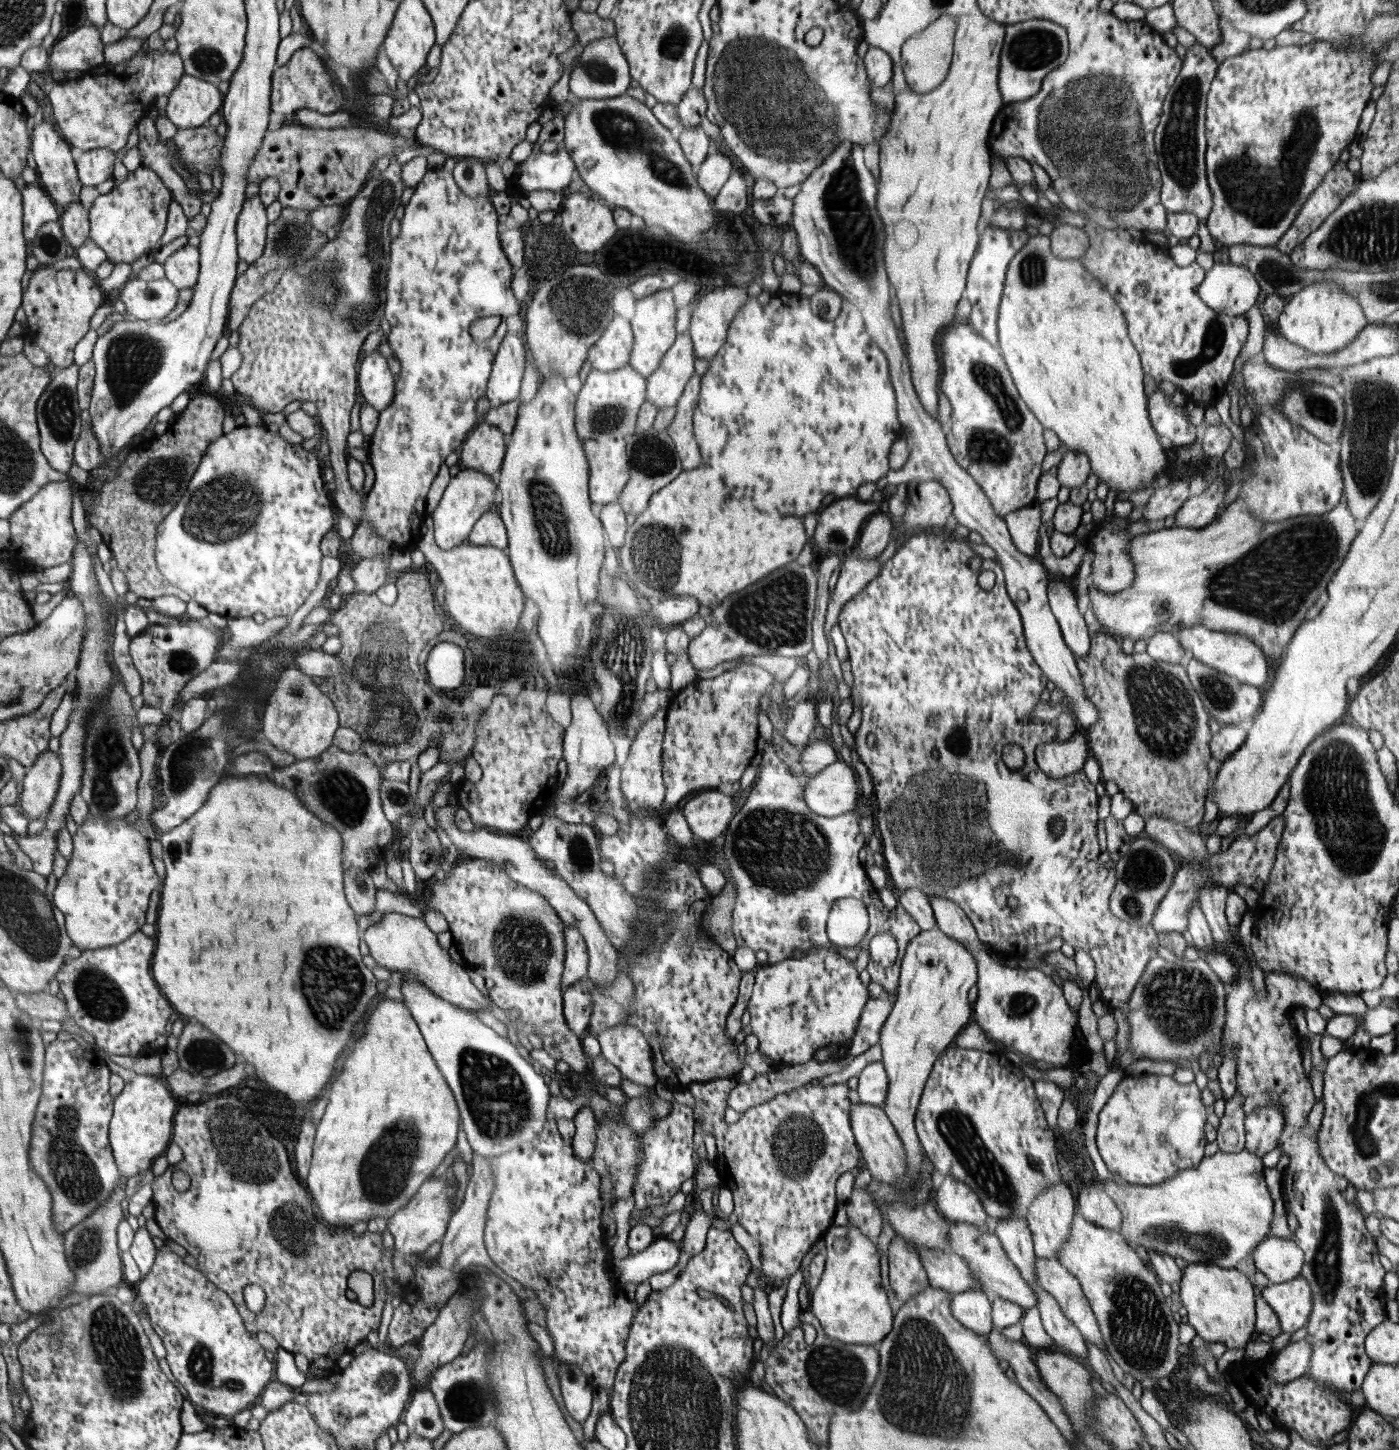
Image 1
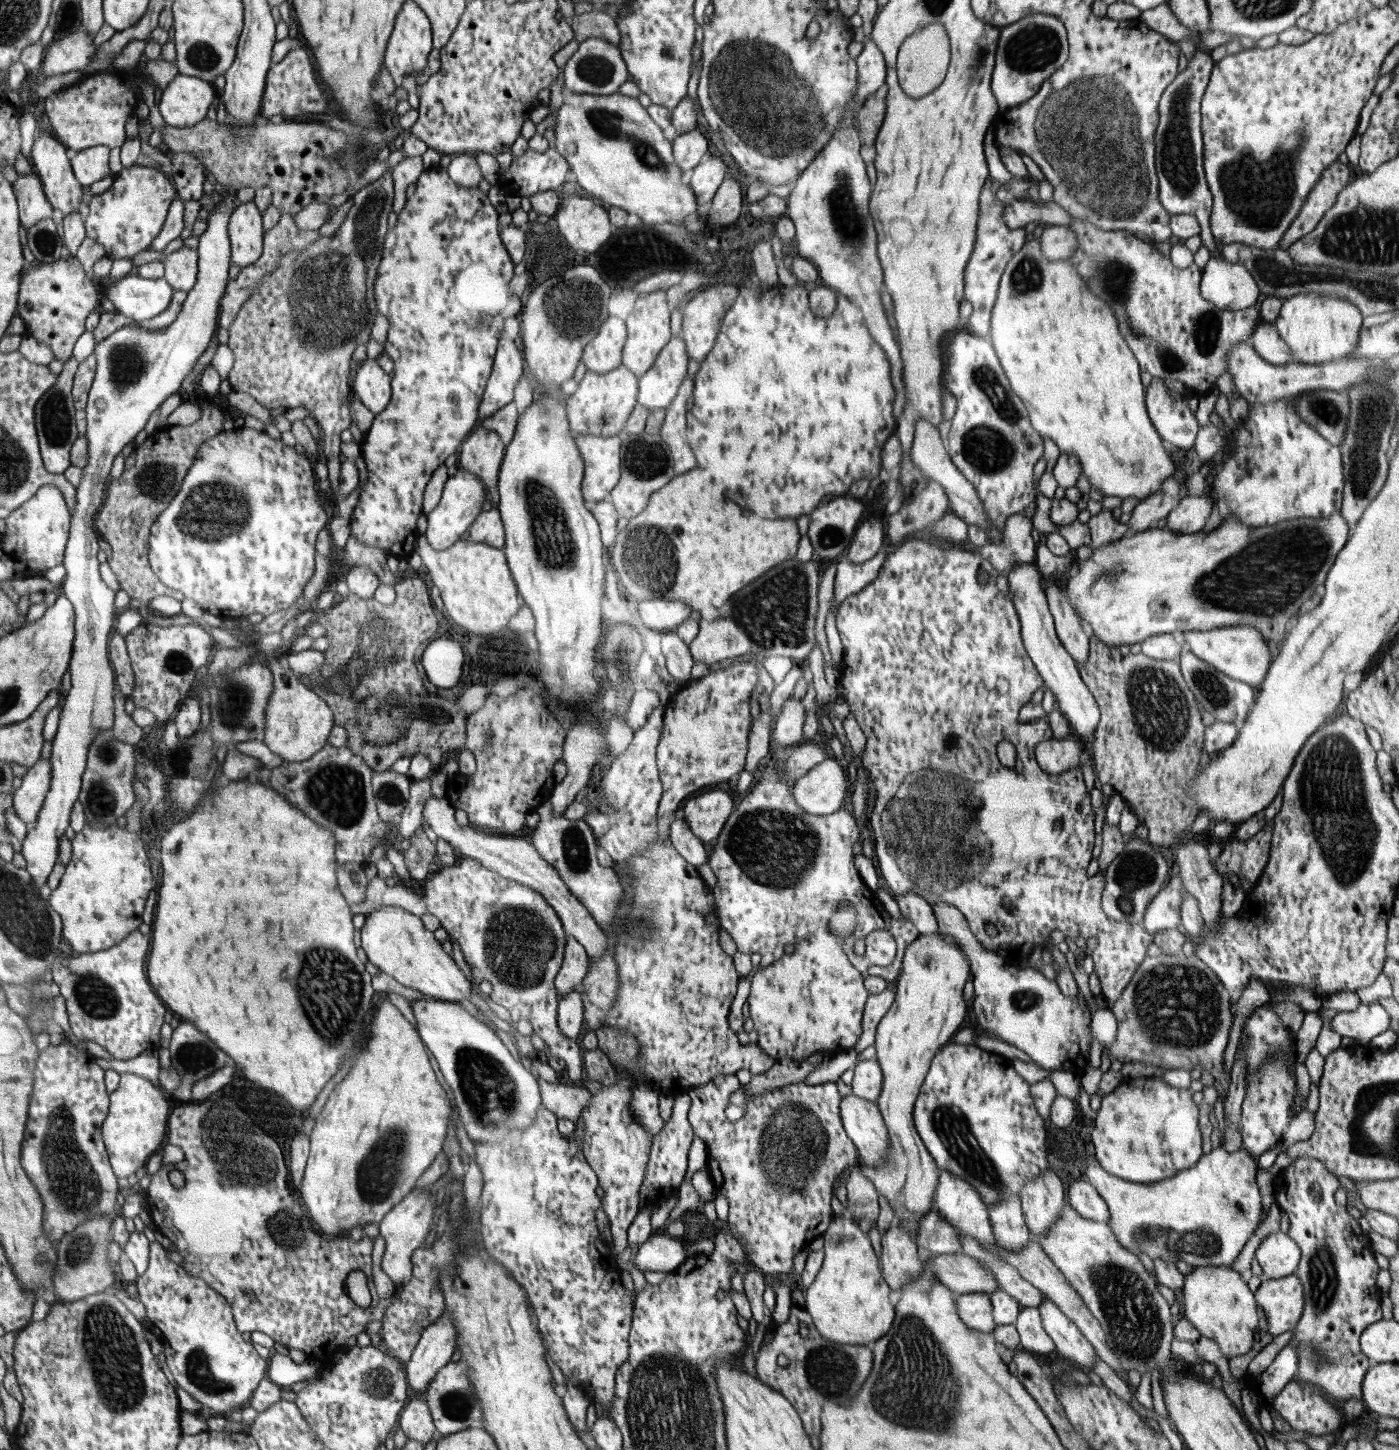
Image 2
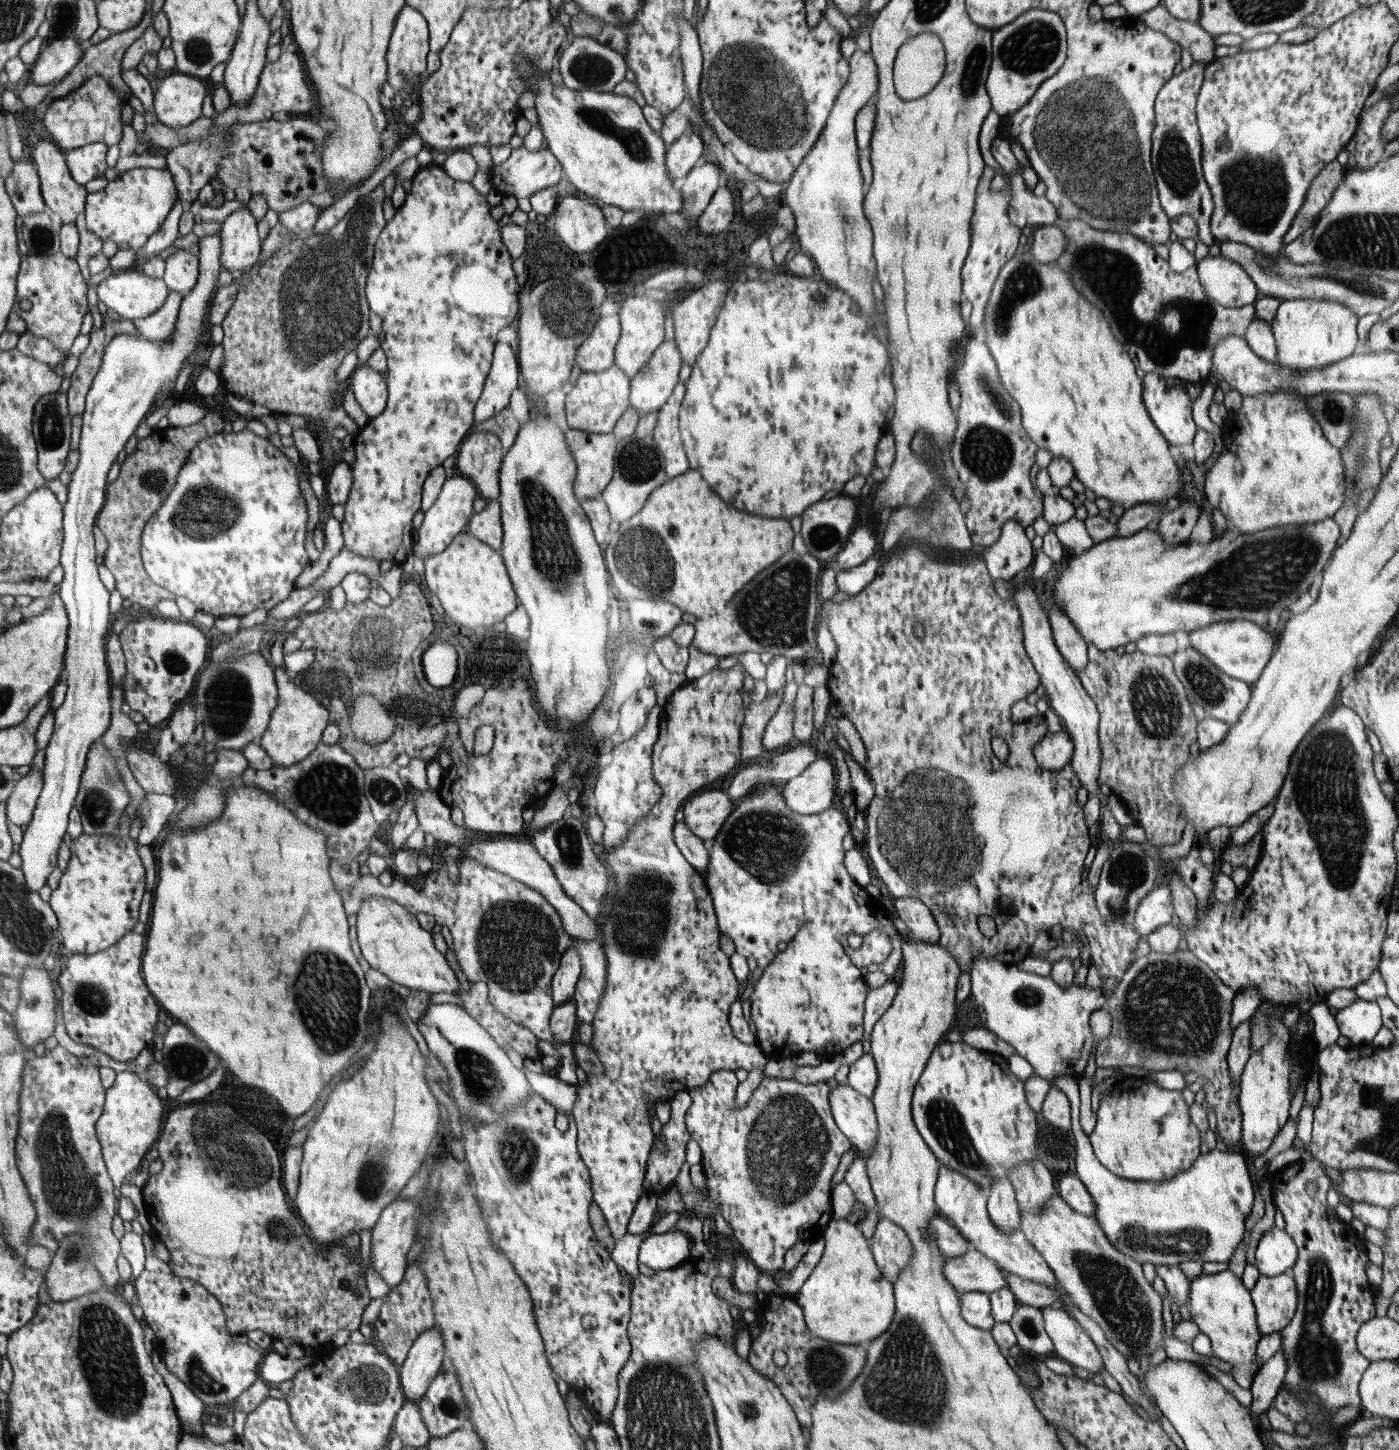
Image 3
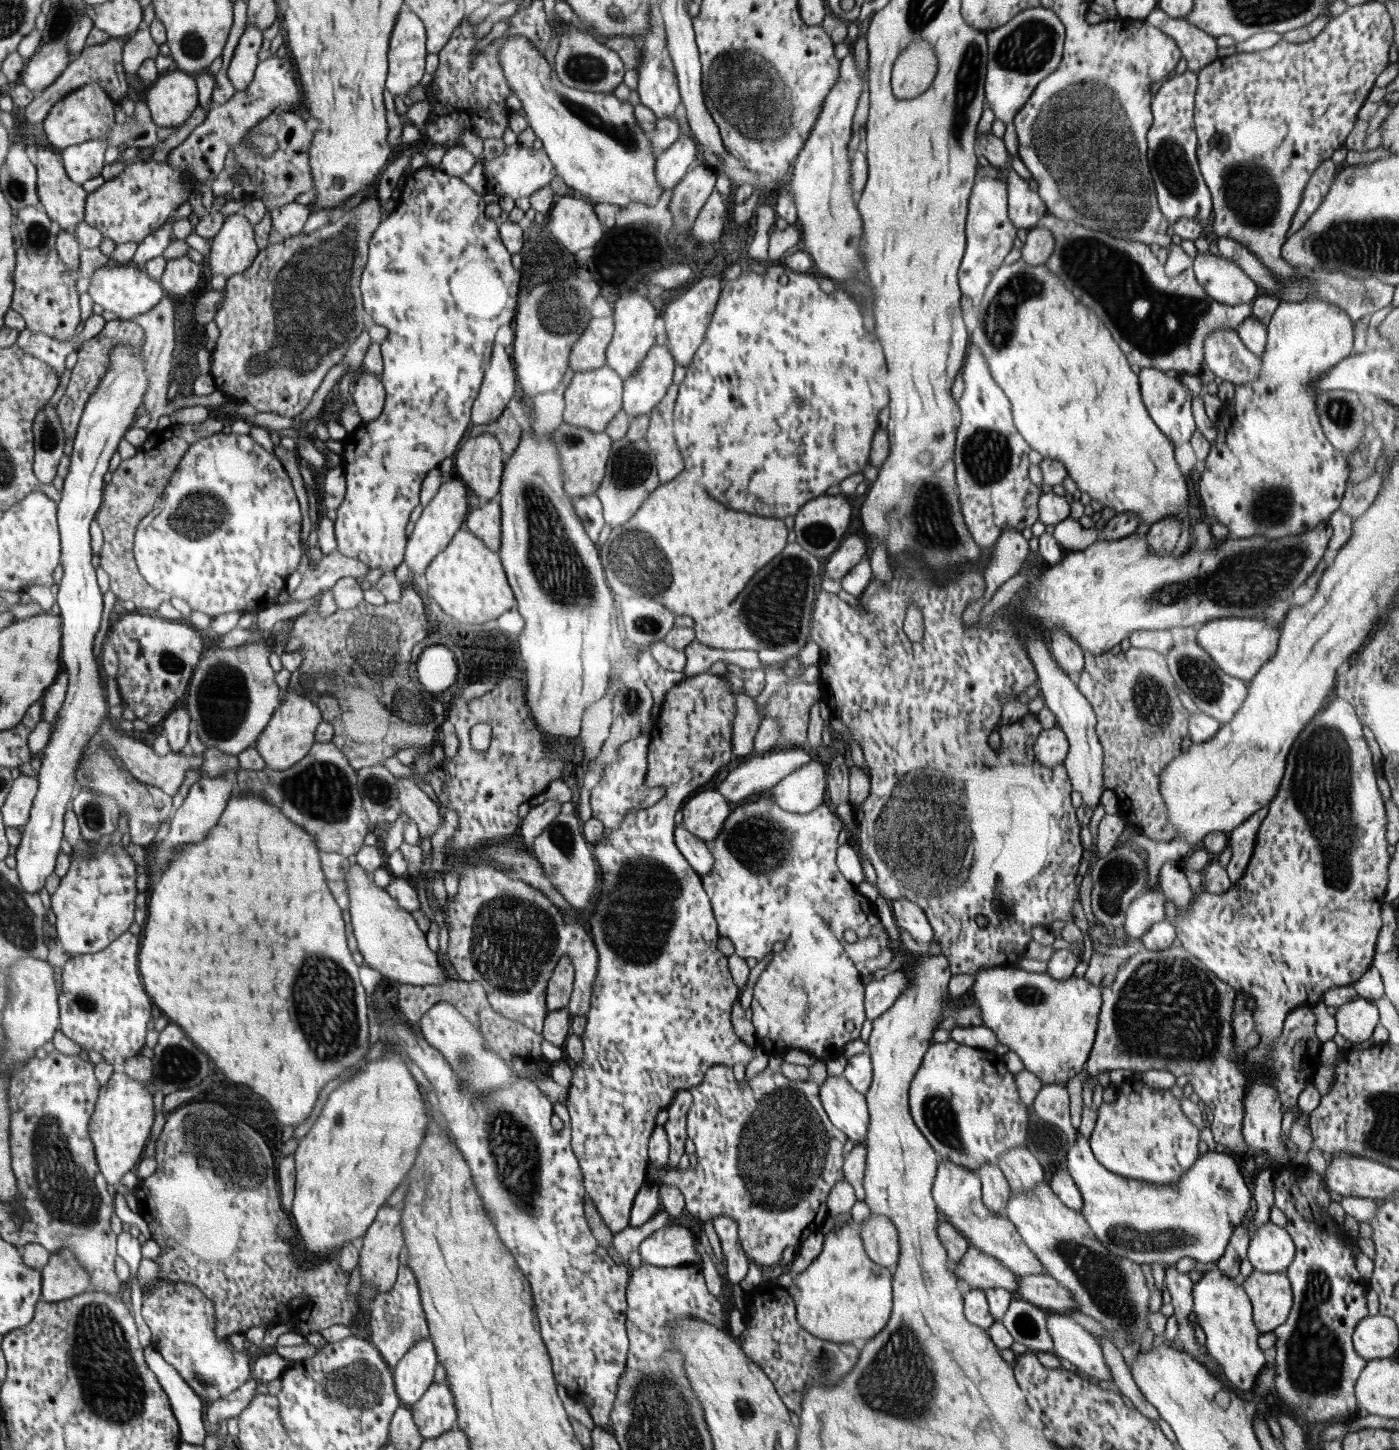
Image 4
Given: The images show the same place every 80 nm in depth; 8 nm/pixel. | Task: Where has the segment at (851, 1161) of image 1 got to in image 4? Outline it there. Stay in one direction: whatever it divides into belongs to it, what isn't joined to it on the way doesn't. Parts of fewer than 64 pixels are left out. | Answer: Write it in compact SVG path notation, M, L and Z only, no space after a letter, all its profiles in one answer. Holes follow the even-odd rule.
M716 1065L706 1071L704 1080L702 1080L700 1084L697 1084L694 1088L689 1090L693 1096L693 1103L689 1108L687 1117L687 1134L693 1140L696 1147L696 1167L690 1165L688 1169L682 1171L678 1166L673 1167L671 1165L671 1141L668 1140L667 1129L663 1126L657 1127L657 1131L648 1141L648 1148L650 1149L650 1165L655 1168L655 1171L657 1172L657 1180L660 1182L660 1185L675 1186L682 1191L685 1198L685 1208L696 1219L703 1222L710 1220L715 1216L724 1215L732 1217L732 1220L735 1220L738 1223L737 1235L747 1256L761 1268L774 1268L781 1263L782 1252L785 1248L800 1244L810 1232L819 1232L822 1228L824 1218L829 1214L827 1208L829 1192L838 1181L845 1180L845 1174L843 1173L842 1148L844 1148L844 1144L846 1144L847 1136L832 1124L832 1121L824 1110L819 1097L820 1085L814 1081L808 1080L804 1082L800 1080L790 1080L781 1072L779 1073L766 1067L764 1071L758 1073L758 1075L750 1081L750 1085L744 1090L740 1090L740 1083L742 1083L742 1081L735 1079L735 1074L731 1067Z

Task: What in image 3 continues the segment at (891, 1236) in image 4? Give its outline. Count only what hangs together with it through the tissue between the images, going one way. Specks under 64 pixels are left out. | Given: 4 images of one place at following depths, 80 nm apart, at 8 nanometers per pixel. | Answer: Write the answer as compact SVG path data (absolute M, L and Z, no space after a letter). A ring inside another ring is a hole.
M882 1216L869 1242L874 1262L884 1278L893 1286L912 1259L912 1241L900 1226Z

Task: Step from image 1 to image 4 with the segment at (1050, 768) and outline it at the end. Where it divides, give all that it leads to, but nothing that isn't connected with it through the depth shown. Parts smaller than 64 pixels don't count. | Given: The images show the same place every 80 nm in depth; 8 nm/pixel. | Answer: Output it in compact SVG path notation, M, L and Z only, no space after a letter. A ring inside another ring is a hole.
M1058 726L1052 729L1043 729L1033 746L1036 760L1052 768L1063 764L1069 751L1069 742L1064 731Z

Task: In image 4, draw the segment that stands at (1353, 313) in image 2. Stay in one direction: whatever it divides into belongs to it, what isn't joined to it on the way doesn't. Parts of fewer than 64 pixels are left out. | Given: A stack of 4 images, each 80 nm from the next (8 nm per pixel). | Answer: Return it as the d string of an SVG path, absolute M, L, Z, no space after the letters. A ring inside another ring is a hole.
M1314 298L1310 301L1294 302L1284 304L1281 302L1272 316L1266 328L1266 347L1264 354L1260 356L1260 375L1252 382L1245 382L1244 385L1235 385L1235 395L1232 404L1226 404L1223 408L1223 421L1217 423L1220 435L1216 438L1214 445L1210 446L1211 452L1199 466L1201 477L1198 488L1195 489L1200 497L1200 502L1204 516L1210 522L1222 522L1228 527L1232 538L1248 538L1251 536L1263 536L1266 538L1284 538L1288 535L1302 534L1307 530L1312 530L1317 524L1329 520L1330 517L1340 508L1340 501L1344 496L1344 490L1350 485L1348 474L1351 469L1344 453L1334 447L1326 436L1320 424L1320 418L1316 410L1317 388L1313 382L1320 380L1330 368L1337 366L1341 360L1353 353L1354 346L1354 323L1350 316L1338 308L1338 306Z

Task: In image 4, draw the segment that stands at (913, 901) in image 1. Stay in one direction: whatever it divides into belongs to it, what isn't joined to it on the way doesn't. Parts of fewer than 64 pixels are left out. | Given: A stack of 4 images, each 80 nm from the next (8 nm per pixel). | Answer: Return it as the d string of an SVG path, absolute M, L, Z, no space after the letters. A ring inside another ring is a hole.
M898 899L889 901L890 910L893 918L896 920L896 926L908 932L912 938L921 946L934 939L934 930L928 922L924 909L908 899Z

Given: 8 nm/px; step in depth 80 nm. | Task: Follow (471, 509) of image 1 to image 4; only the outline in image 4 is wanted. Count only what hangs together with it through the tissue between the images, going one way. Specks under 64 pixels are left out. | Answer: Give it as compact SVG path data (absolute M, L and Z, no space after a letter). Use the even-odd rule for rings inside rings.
M452 478L451 481L440 485L438 493L432 498L430 503L423 508L418 521L415 522L414 531L408 536L408 546L404 553L403 561L409 566L409 584L422 578L426 567L436 555L439 555L462 528L466 514L468 514L468 490L466 483Z

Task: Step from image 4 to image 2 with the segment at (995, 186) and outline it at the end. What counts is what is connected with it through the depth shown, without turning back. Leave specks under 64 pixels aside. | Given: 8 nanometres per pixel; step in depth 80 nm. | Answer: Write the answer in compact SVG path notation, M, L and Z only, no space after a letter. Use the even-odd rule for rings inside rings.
M997 198L990 205L989 215L980 216L977 220L975 247L964 271L964 299L970 302L974 308L970 320L968 320L970 331L988 339L990 336L990 315L992 315L992 306L996 303L1002 273L1008 261L1024 246L1027 234L1022 228L1008 228L1002 218L1005 206L1006 204Z

